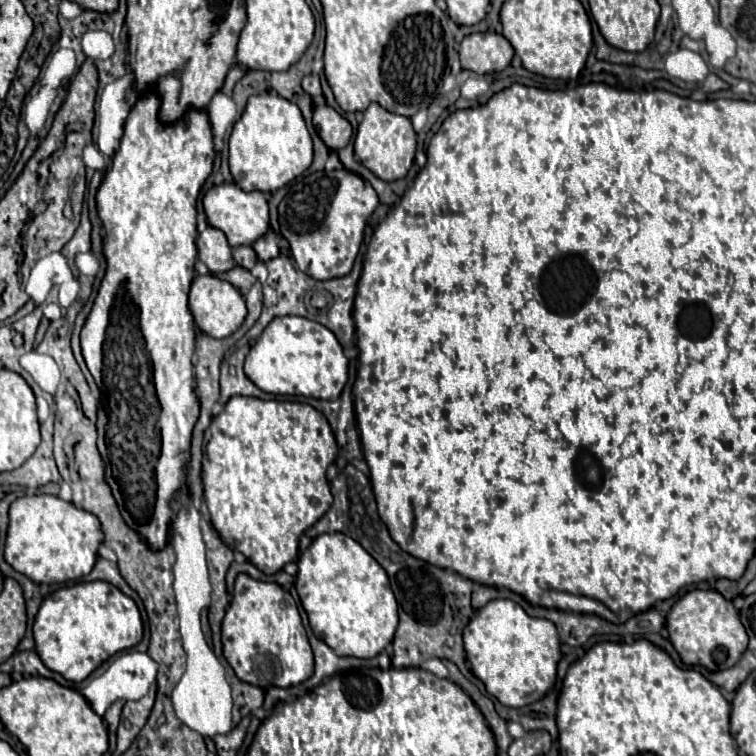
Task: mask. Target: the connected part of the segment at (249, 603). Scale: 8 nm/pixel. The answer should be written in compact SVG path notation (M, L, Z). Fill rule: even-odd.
M239 574L233 586L233 600L221 624L223 654L235 674L249 684L289 688L313 674L313 650L303 628L293 596L275 582L261 582Z

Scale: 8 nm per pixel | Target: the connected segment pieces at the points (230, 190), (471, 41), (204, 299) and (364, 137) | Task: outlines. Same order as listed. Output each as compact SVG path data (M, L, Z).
M219 184L205 192L203 196L203 208L207 214L207 222L213 228L219 228L225 232L229 246L243 246L253 244L261 234L269 228L269 206L261 192L245 192L237 184Z
M495 32L469 34L463 38L459 46L461 66L477 74L501 72L511 64L513 54L515 52L511 42L505 36Z
M213 274L197 276L193 280L191 292L189 292L189 308L193 312L193 318L195 318L195 324L199 326L199 330L213 338L225 338L225 336L233 334L247 316L247 308L245 308L245 300L243 300L241 292L233 284L221 280Z
M375 102L365 110L365 118L359 124L359 130L355 136L355 156L373 174L377 174L381 180L387 180L387 182L405 178L409 168L413 166L415 148L417 148L417 134L409 118L391 114Z

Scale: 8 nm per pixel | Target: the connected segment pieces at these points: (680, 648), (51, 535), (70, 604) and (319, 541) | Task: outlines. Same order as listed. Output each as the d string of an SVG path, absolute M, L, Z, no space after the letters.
M691 590L675 602L667 614L667 632L685 664L699 664L709 670L727 670L747 650L747 632L731 600L717 590Z
M23 496L9 508L5 560L37 584L63 584L87 576L97 560L101 542L103 530L99 518L57 496Z
M77 582L49 594L33 624L35 650L49 666L69 682L83 682L97 666L109 660L113 654L133 648L143 638L143 622L137 604L121 594L109 582Z
M333 532L319 534L311 546L297 560L299 572L295 588L299 592L301 604L307 612L309 626L313 634L323 640L327 646L335 650L339 656L355 656L355 658L373 658L393 640L399 616L397 616L397 600L389 586L387 572L379 566L379 562L353 538Z

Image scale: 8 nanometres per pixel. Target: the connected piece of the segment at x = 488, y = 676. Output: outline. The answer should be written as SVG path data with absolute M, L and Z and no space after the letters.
M491 600L477 610L463 630L463 642L473 674L503 706L521 708L533 704L555 684L557 662L561 658L557 628L545 618L527 616L513 600Z

